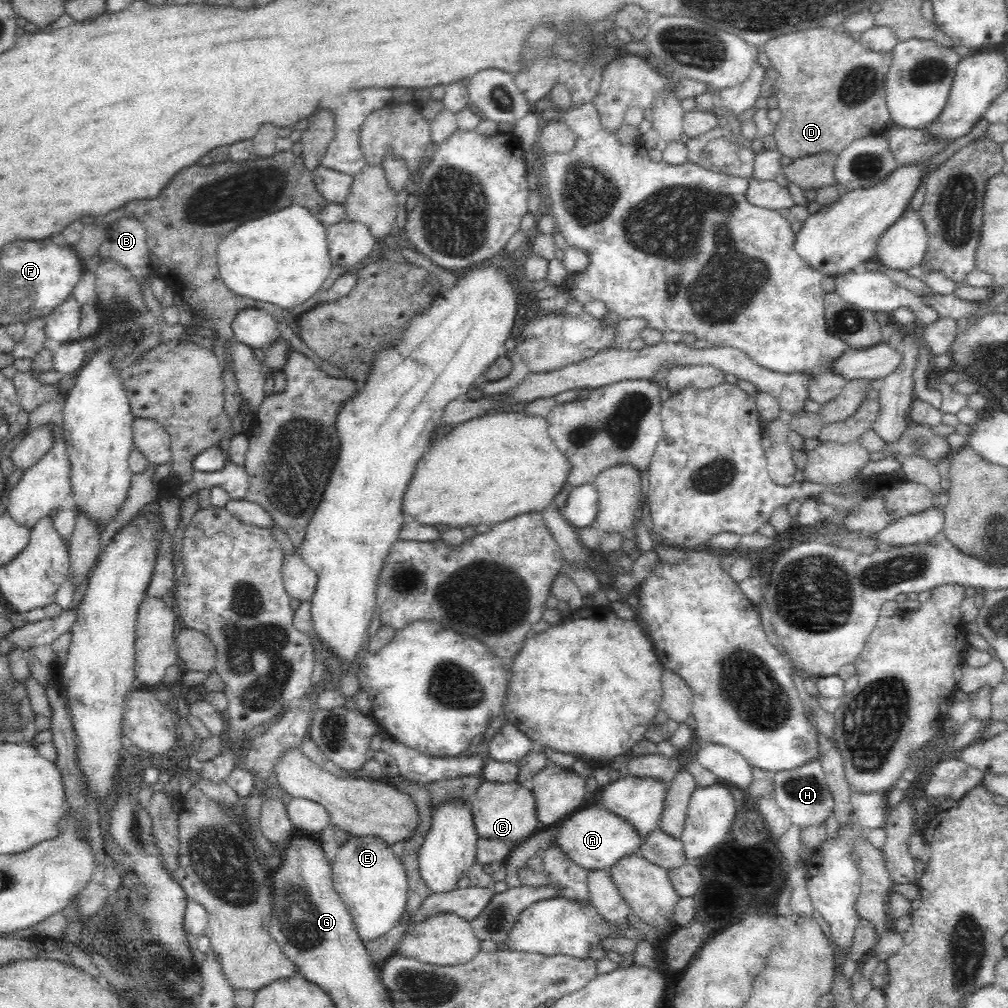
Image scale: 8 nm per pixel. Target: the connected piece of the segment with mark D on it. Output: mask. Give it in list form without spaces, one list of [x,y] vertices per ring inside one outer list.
[[[816,27],[808,30],[796,31],[794,34],[788,33],[784,34],[784,36],[778,36],[778,38],[772,38],[763,45],[762,49],[770,60],[769,66],[776,68],[779,74],[773,86],[773,94],[777,98],[774,105],[780,111],[780,120],[772,126],[770,133],[775,140],[776,149],[780,151],[781,156],[788,156],[791,162],[797,158],[818,153],[834,153],[838,155],[839,152],[853,140],[868,135],[880,134],[887,128],[887,125],[890,124],[890,113],[886,104],[885,80],[890,65],[892,64],[893,52],[873,52],[872,50],[866,49],[860,41],[853,40],[845,31],[828,27]]]

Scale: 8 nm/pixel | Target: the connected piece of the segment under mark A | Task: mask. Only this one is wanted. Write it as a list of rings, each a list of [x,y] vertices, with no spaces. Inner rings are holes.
[[[600,805],[579,808],[551,827],[556,833],[553,844],[570,860],[588,871],[609,870],[621,858],[638,855],[639,848],[644,842],[644,838],[625,818]]]

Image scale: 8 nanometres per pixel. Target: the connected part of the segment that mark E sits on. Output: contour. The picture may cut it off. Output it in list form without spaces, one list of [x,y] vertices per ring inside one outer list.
[[[350,838],[337,850],[332,864],[333,888],[346,906],[359,938],[376,941],[390,933],[408,906],[408,882],[403,864],[380,838]]]

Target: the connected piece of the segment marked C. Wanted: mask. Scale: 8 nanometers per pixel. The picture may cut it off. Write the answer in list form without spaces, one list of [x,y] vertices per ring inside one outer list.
[[[483,780],[476,794],[474,794],[474,798],[469,803],[470,813],[472,813],[472,823],[474,823],[476,835],[478,835],[475,857],[481,866],[498,866],[500,863],[505,863],[510,852],[518,844],[541,829],[538,819],[536,819],[536,801],[534,801],[534,795],[532,795],[529,785],[520,785],[516,780],[511,783],[486,782]]]

